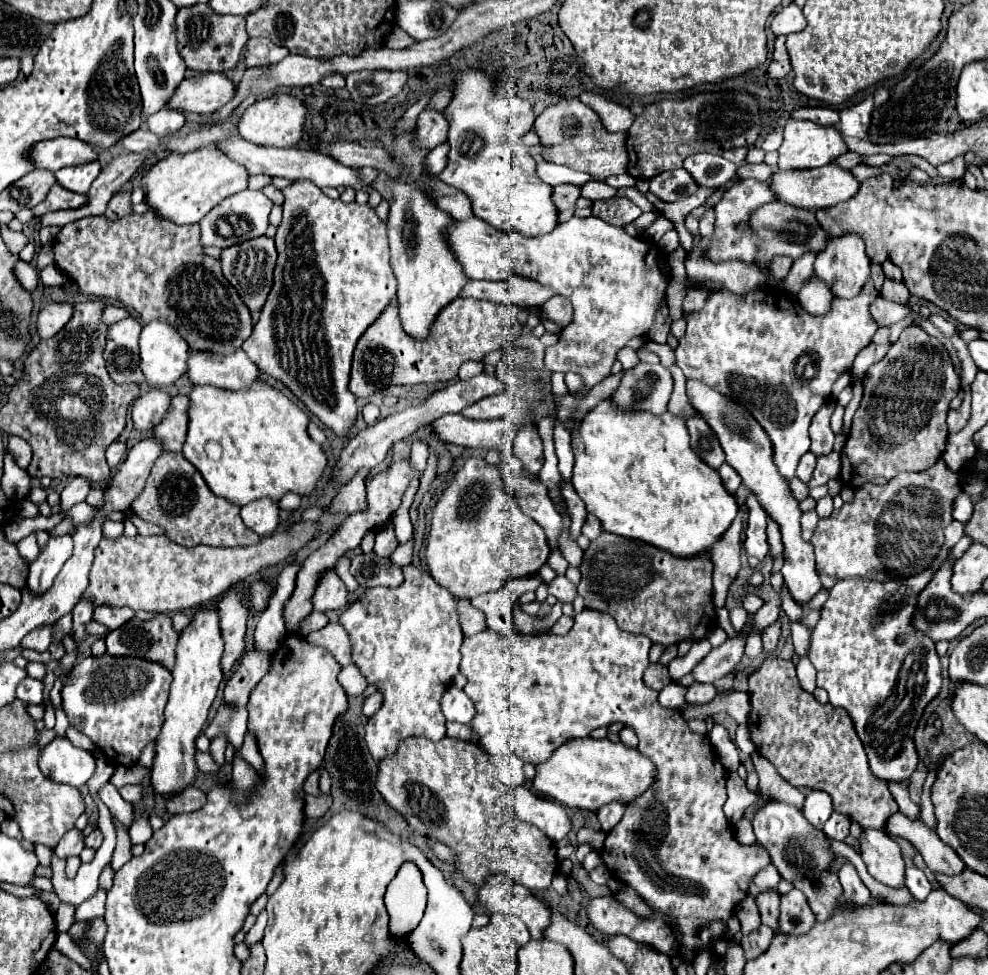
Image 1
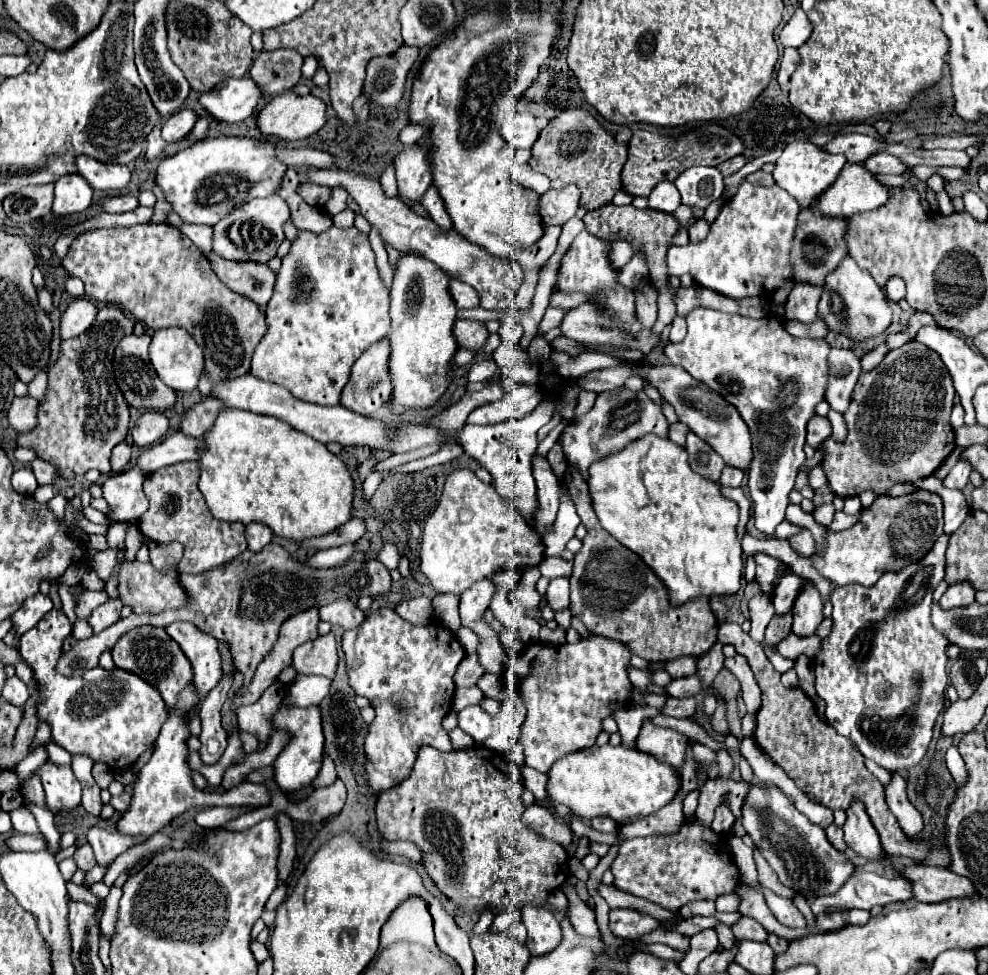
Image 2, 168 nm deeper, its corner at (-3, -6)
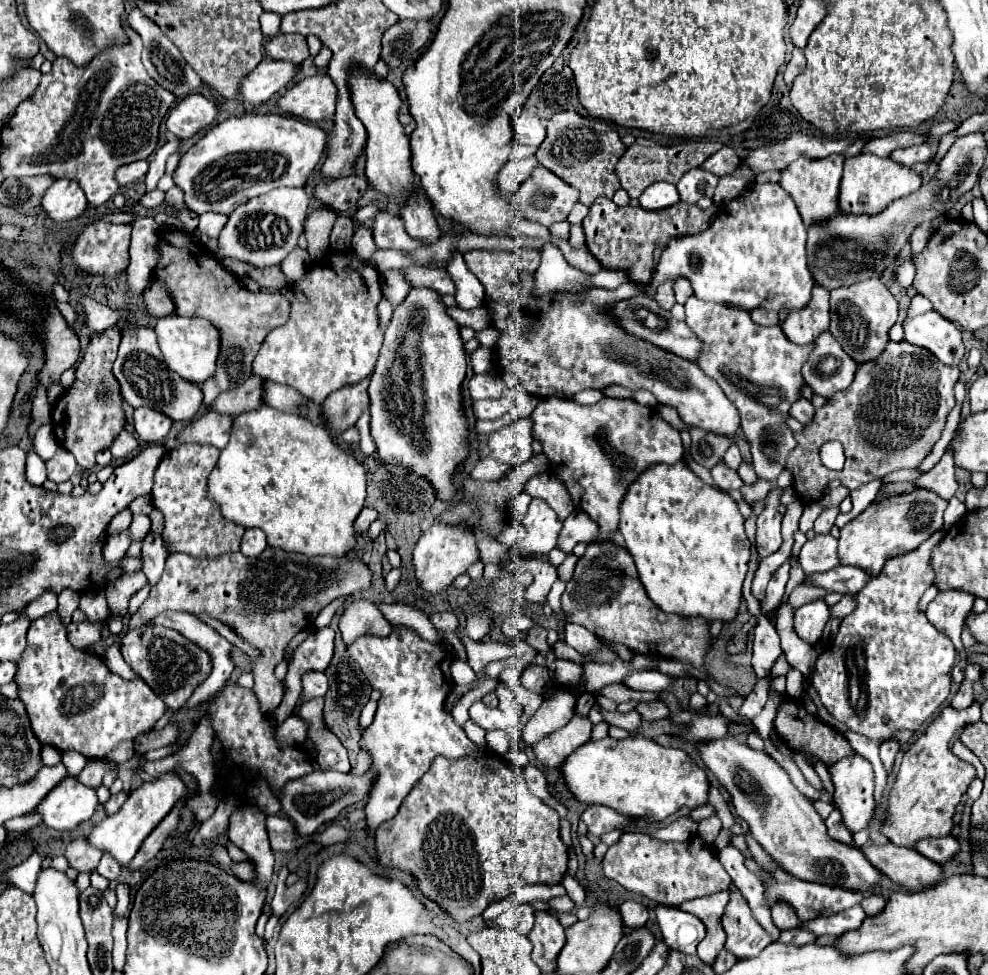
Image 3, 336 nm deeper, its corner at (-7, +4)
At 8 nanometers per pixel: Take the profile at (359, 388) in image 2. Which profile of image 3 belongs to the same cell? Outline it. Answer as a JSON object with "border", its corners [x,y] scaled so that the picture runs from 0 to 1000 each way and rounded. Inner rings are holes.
{"border":[[[374,387],[342,399],[328,411],[328,428],[332,428],[332,436],[336,436],[336,442],[332,442],[336,448],[358,438],[362,428],[374,419],[372,395]]]}

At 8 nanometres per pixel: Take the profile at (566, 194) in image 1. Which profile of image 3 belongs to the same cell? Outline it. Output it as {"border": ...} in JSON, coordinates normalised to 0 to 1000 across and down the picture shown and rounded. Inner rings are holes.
{"border":[[[549,169],[543,171],[538,182],[530,186],[520,198],[522,212],[530,218],[530,225],[557,231],[561,227],[573,227],[587,196]]]}

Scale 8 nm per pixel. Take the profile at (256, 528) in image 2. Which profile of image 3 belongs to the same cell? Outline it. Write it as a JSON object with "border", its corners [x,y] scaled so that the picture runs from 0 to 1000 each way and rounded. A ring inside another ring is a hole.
{"border":[[[249,543],[247,551],[245,551],[245,561],[243,565],[249,571],[259,571],[269,563],[269,547],[265,543]]]}

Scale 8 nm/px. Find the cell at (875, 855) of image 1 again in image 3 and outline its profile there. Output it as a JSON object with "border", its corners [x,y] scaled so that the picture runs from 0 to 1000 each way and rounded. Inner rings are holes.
{"border":[[[862,774],[856,776],[854,781],[848,781],[846,785],[840,785],[840,795],[844,801],[844,819],[846,819],[846,828],[854,838],[854,846],[858,848],[860,854],[868,854],[872,850],[879,848],[879,842],[885,836],[885,791],[881,781],[877,781],[872,774]]]}

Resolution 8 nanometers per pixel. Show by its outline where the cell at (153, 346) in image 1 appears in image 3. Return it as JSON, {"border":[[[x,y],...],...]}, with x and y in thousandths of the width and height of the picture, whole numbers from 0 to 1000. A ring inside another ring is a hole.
{"border":[[[168,323],[160,327],[158,331],[158,344],[160,344],[160,354],[166,362],[166,370],[170,378],[178,381],[182,387],[188,391],[204,395],[211,387],[215,387],[219,378],[219,368],[221,368],[221,358],[223,358],[223,344],[219,342],[219,335],[206,327],[190,327],[182,323]]]}

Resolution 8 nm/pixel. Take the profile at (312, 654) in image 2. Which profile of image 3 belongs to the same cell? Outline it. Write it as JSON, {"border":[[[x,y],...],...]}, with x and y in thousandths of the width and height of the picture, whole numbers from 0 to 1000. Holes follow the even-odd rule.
{"border":[[[336,643],[320,645],[298,668],[298,678],[294,680],[291,692],[289,692],[289,707],[287,707],[285,721],[271,735],[277,746],[283,744],[291,733],[296,733],[296,727],[300,725],[302,711],[304,711],[304,692],[314,686],[318,686],[318,688],[332,686],[336,672],[338,672],[338,651],[340,649]]]}

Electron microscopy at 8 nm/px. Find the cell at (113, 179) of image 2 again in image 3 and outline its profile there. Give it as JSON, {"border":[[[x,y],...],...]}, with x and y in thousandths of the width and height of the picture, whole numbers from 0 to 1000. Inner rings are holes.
{"border":[[[136,165],[117,173],[117,186],[121,190],[130,190],[130,188],[140,186],[148,177],[150,177],[150,165]]]}

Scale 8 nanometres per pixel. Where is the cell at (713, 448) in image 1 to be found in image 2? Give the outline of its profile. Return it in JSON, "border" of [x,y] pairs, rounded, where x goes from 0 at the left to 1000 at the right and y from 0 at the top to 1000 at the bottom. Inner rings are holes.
{"border":[[[700,442],[694,448],[694,463],[696,463],[696,473],[698,473],[700,483],[711,487],[713,491],[727,495],[729,485],[735,479],[733,471],[729,471],[729,467],[725,463],[721,463],[721,458],[717,458],[717,454],[713,454]]]}

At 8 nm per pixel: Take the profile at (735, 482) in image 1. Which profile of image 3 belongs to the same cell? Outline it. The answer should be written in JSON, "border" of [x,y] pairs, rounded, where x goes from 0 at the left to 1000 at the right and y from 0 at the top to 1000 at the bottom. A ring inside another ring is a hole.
{"border":[[[745,454],[739,456],[737,465],[733,467],[733,475],[735,475],[737,479],[741,479],[741,481],[747,481],[747,479],[751,477],[751,467],[749,467],[749,461],[745,458]]]}

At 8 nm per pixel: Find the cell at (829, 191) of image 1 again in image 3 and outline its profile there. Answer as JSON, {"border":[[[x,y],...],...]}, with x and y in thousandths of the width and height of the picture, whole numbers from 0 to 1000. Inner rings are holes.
{"border":[[[866,159],[856,161],[854,165],[854,179],[850,186],[850,200],[848,200],[848,212],[852,218],[891,218],[895,216],[903,206],[917,202],[925,198],[933,190],[933,182],[921,171],[907,169],[903,163],[893,163],[887,159]]]}

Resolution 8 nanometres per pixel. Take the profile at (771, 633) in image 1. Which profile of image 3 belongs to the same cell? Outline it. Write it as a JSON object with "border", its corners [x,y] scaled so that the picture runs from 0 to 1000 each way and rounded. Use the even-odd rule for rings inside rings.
{"border":[[[812,598],[812,600],[808,600],[808,602],[802,606],[802,610],[798,612],[798,618],[800,618],[804,625],[808,625],[808,623],[812,623],[814,618],[820,618],[820,616],[832,612],[832,610],[834,610],[834,604],[826,604],[826,602],[820,602],[820,600]]]}

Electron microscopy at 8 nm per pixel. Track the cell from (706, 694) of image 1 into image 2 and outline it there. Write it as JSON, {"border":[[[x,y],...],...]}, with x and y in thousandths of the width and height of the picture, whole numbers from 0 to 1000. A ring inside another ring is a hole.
{"border":[[[692,715],[692,717],[676,717],[670,725],[670,733],[676,735],[700,735],[704,729],[704,717]]]}

